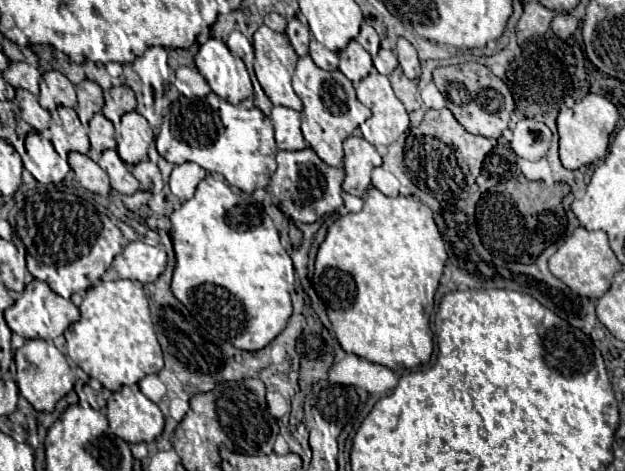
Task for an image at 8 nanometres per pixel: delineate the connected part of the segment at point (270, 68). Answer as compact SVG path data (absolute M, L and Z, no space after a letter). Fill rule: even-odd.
M262 25L256 33L254 33L254 51L256 51L256 61L254 61L254 73L264 89L264 93L270 97L270 101L274 105L284 105L290 107L294 111L302 111L302 101L300 97L294 93L292 89L292 75L296 69L296 61L298 55L294 53L288 37L284 33L276 33L272 29L268 29L266 25Z

